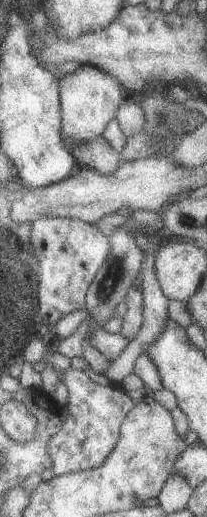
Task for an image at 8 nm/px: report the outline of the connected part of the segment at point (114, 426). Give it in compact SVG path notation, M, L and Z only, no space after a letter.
M70 367L64 370L62 382L67 386L69 393L64 409L65 424L56 430L47 442L52 469L56 476L101 466L119 440L123 419L135 406L121 386L113 383L110 386L98 384L82 369L73 370Z

